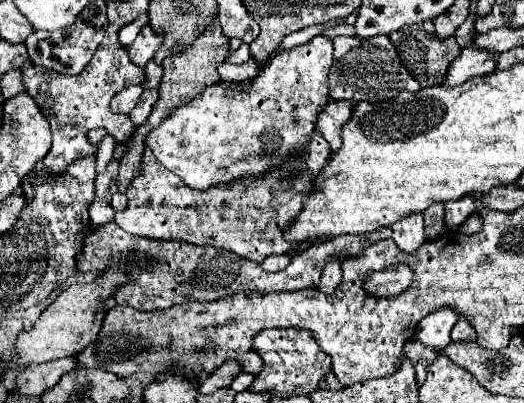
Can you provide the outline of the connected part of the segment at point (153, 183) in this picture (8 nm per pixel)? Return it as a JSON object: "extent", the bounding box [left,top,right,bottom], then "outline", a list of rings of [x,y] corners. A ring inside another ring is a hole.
{"extent":[114,132,330,264],"outline":[[[314,132],[306,150],[278,168],[264,172],[264,176],[246,174],[234,182],[220,184],[208,190],[194,190],[156,162],[152,150],[146,148],[142,156],[140,176],[128,186],[128,206],[116,212],[114,222],[134,234],[156,240],[184,240],[198,246],[214,246],[230,250],[246,260],[262,264],[266,256],[286,254],[292,244],[280,240],[280,226],[288,224],[302,208],[302,196],[312,186],[316,172],[330,156],[328,142]]]}

